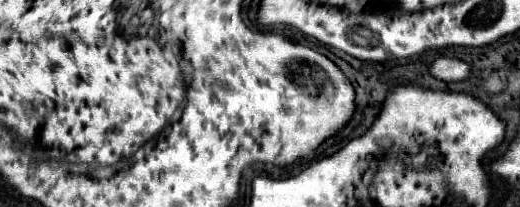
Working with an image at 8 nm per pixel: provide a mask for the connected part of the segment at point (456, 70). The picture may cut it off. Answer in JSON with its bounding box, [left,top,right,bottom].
[431,56,471,82]

